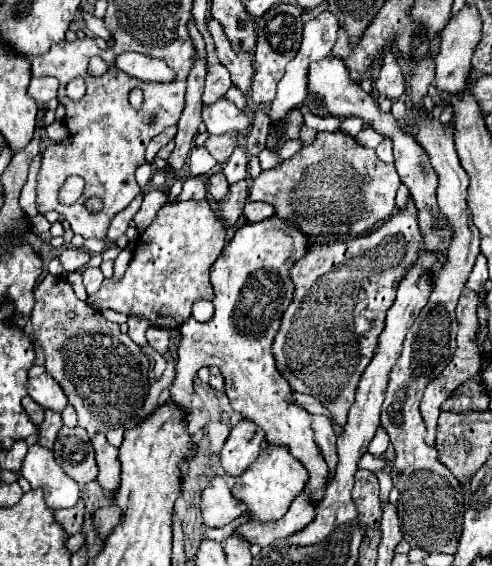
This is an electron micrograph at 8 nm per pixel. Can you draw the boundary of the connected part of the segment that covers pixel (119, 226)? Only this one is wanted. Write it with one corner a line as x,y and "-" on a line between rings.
140,193
140,197
134,197
132,203
112,219
112,225
110,225
110,229
108,229
108,241
116,241
120,235
126,233
126,229
128,229
132,217
134,217
134,213
140,209
142,197
144,197
142,193

